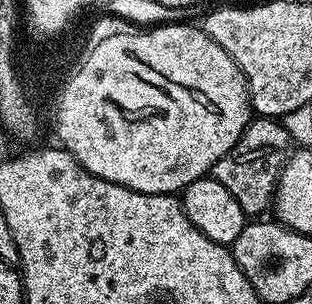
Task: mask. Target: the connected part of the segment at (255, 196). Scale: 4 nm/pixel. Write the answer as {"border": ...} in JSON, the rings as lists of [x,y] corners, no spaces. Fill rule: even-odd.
{"border":[[[254,117],[249,127],[243,132],[243,136],[213,165],[211,176],[239,200],[239,208],[247,216],[261,216],[264,210],[268,211],[271,206],[272,197],[277,187],[277,175],[290,149],[291,139],[280,121],[272,118]]]}

